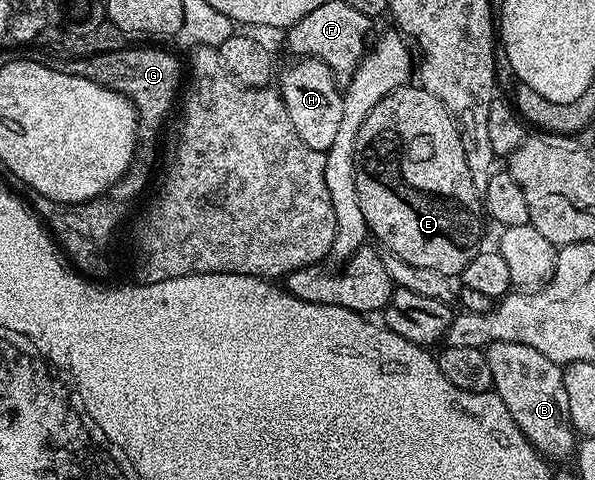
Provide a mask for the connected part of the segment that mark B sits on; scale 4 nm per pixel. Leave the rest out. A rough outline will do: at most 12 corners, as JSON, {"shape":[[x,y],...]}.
{"shape":[[531,345],[484,348],[493,390],[554,464],[579,442],[562,364]]}

